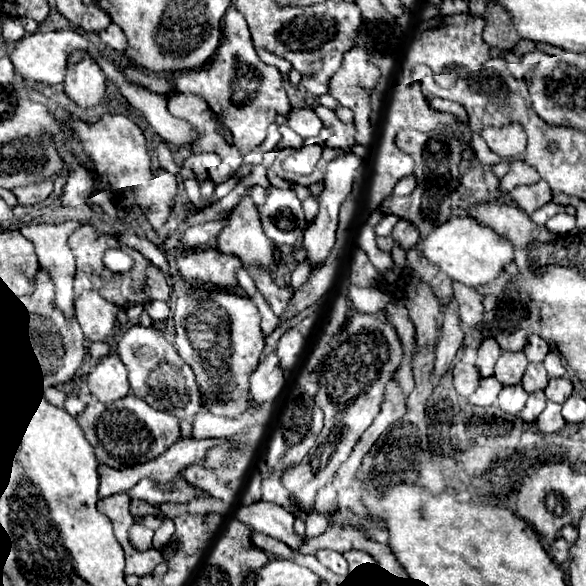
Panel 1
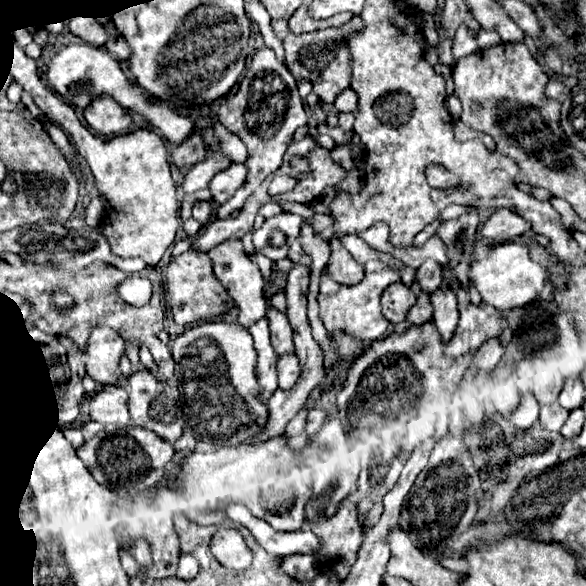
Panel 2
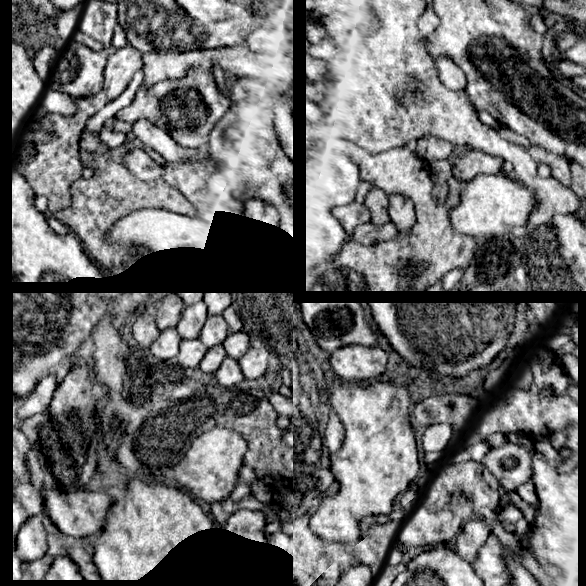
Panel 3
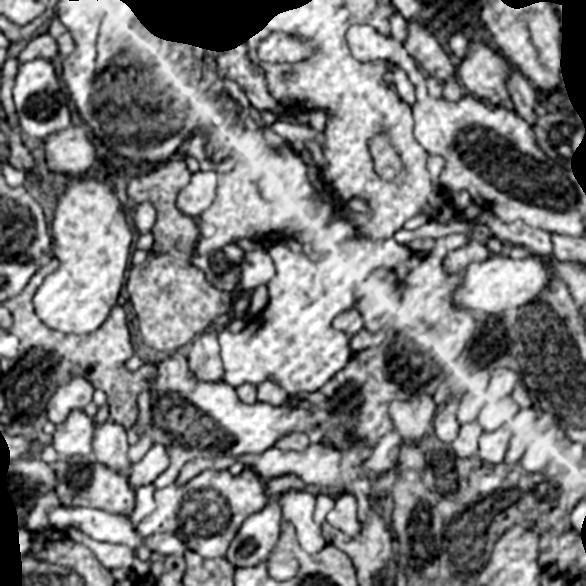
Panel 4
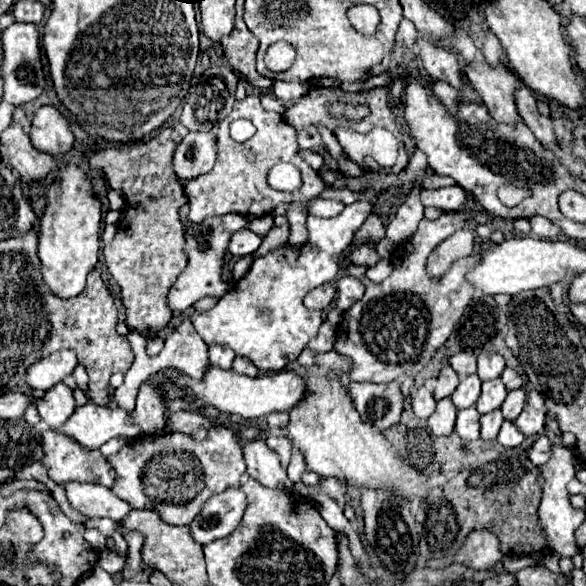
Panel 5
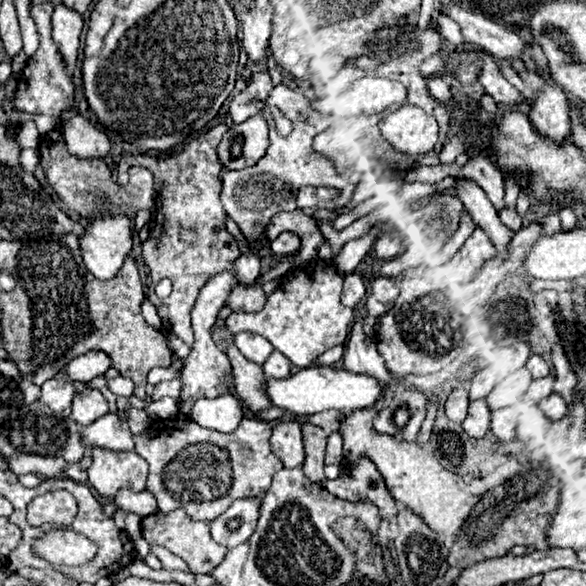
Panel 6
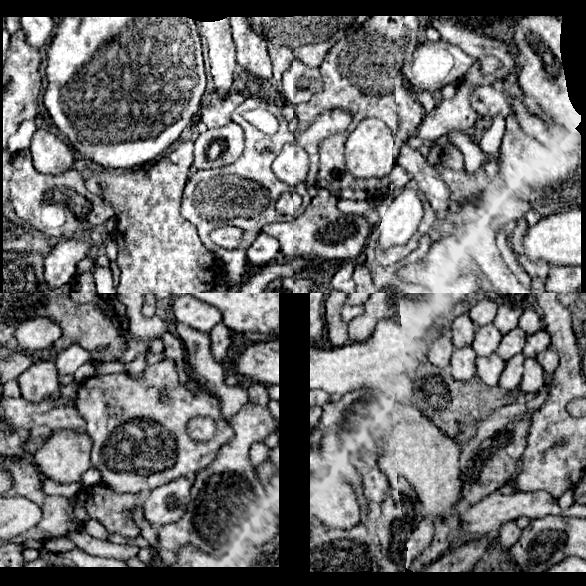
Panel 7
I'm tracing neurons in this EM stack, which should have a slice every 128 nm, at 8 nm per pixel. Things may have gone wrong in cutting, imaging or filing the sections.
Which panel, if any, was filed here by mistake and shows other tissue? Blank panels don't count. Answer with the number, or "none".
none

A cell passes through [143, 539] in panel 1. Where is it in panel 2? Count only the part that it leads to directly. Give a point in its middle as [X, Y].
[141, 551]

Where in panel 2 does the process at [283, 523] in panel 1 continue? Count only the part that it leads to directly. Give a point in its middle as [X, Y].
[278, 543]

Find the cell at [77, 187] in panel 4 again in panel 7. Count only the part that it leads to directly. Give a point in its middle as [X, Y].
[60, 266]

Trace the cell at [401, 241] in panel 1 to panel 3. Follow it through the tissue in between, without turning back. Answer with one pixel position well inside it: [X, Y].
[377, 202]

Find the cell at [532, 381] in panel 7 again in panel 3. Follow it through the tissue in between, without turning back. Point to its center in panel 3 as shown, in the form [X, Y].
[229, 376]

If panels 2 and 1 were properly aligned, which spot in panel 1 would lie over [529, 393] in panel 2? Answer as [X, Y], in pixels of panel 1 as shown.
[492, 376]

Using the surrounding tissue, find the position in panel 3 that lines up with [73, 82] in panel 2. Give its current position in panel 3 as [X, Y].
[323, 317]

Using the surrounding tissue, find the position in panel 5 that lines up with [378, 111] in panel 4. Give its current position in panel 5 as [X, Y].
[370, 92]

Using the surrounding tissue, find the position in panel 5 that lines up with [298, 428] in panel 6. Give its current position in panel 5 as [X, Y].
[267, 431]

